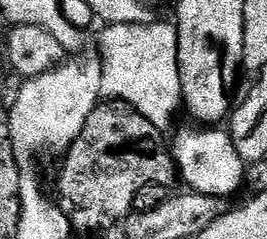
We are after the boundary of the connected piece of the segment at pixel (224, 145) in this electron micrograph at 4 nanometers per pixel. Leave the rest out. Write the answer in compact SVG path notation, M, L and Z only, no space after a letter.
M193 127L197 129L185 129L177 138L172 138L171 148L173 157L177 161L177 171L182 182L186 181L188 188L195 193L220 197L232 198L232 193L240 185L244 186L247 181L247 162L235 151L235 143L230 139L228 132L221 127Z

